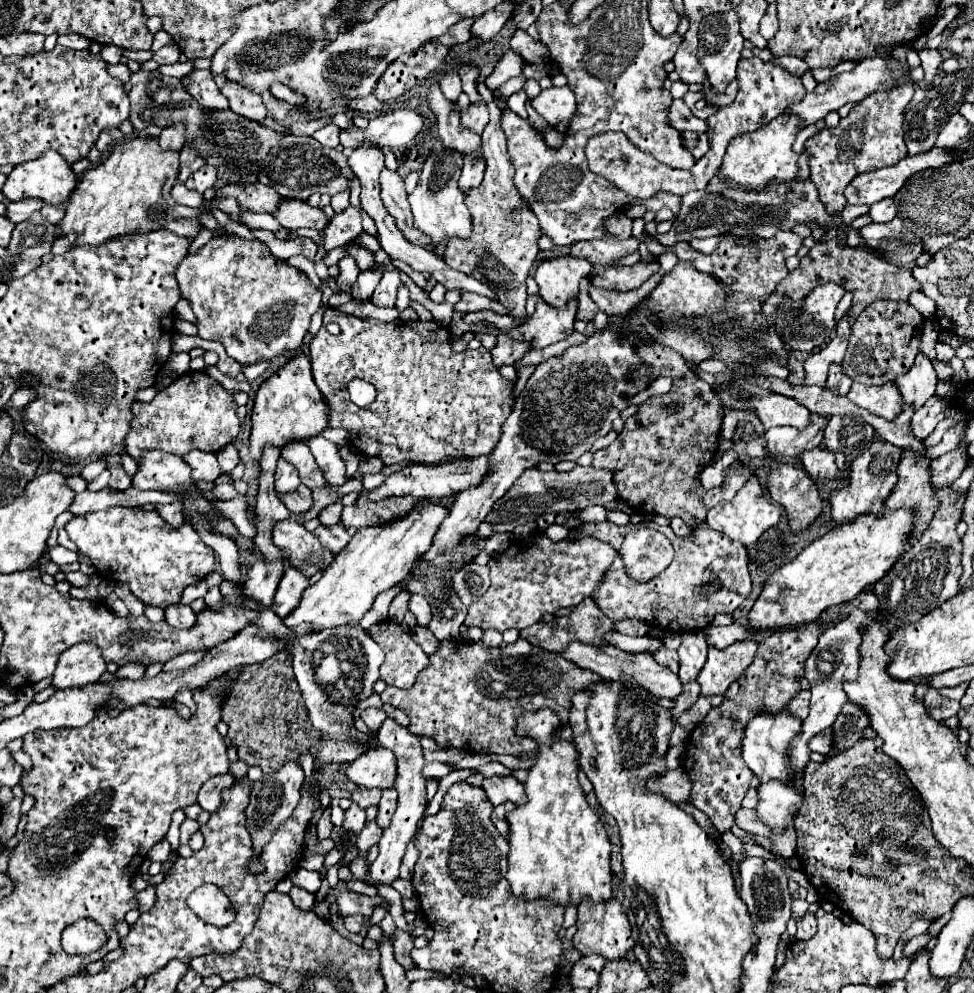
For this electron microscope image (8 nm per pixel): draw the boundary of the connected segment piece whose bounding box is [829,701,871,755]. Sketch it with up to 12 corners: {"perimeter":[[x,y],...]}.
{"perimeter":[[847,701],[833,723],[837,755],[863,739],[871,727],[869,715],[857,703]]}

